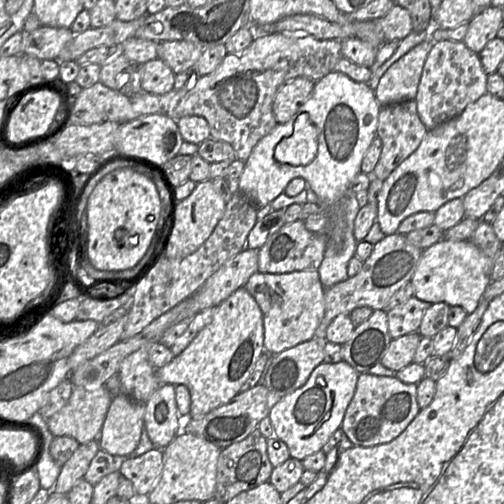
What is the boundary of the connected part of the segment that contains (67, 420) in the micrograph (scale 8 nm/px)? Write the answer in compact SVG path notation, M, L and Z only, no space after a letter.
M104 386L94 391L84 387L73 387L67 403L47 420L49 431L54 437L69 436L80 444L97 440L113 397Z

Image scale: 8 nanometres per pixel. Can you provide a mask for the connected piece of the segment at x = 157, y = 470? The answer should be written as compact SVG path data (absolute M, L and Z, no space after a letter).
M154 448L138 457L126 458L119 473L132 482L137 497L147 497L159 480L163 465L163 449Z

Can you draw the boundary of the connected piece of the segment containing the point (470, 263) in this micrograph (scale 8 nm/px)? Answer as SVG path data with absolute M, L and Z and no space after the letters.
M442 238L422 251L410 280L414 288L413 296L431 304L443 302L449 306L460 306L470 314L476 310L484 291L492 282L492 263L493 261L470 240Z

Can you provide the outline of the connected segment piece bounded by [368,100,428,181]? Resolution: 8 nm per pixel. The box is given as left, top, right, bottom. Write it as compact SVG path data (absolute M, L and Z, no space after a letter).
M415 100L400 102L382 106L378 116L377 134L376 136L382 141L382 151L378 163L371 174L372 178L384 181L406 158L408 158L419 147L423 137L428 129L422 123L417 111Z

